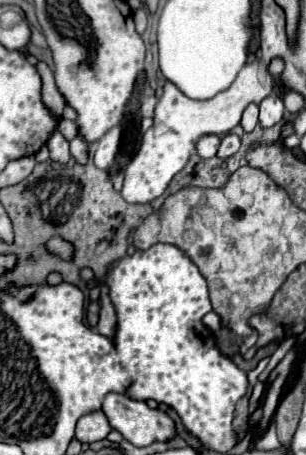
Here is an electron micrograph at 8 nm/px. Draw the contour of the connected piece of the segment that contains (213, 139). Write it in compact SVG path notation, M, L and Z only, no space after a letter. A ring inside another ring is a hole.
M217 135L201 137L201 139L199 139L199 145L197 145L197 153L199 153L203 159L215 157L215 155L217 155L217 149L219 149L219 143L221 143L221 137L217 137Z

